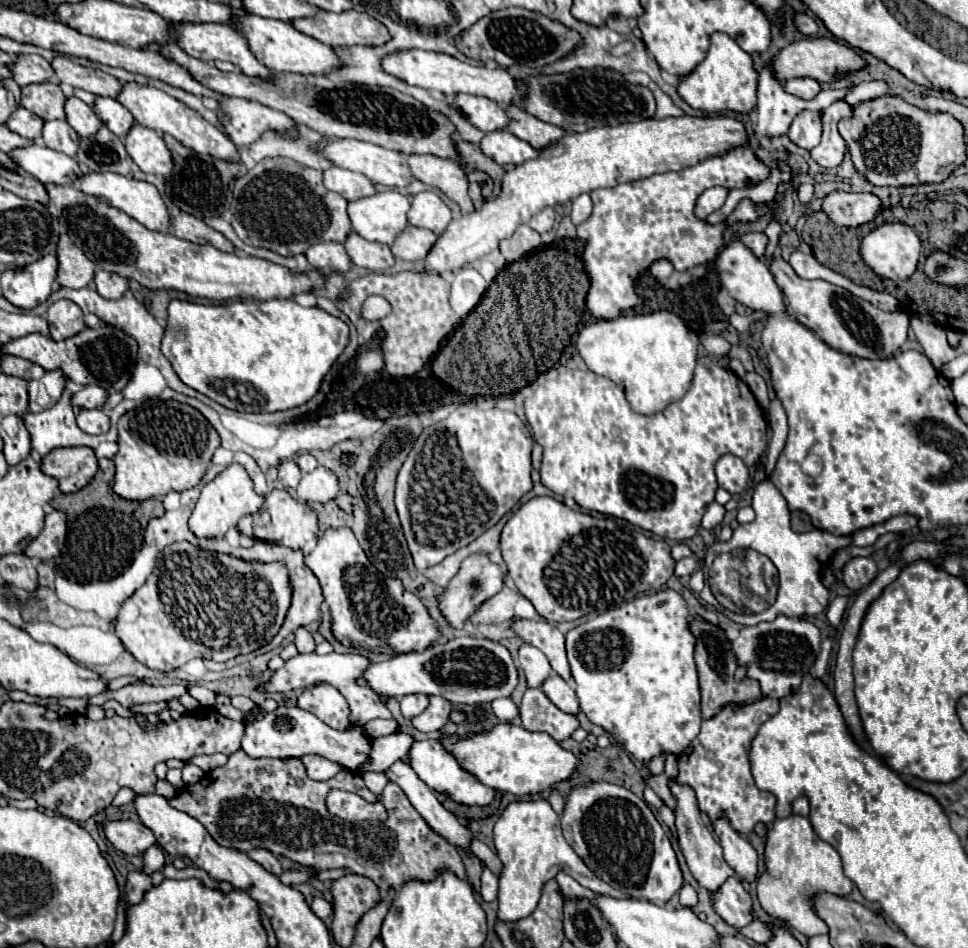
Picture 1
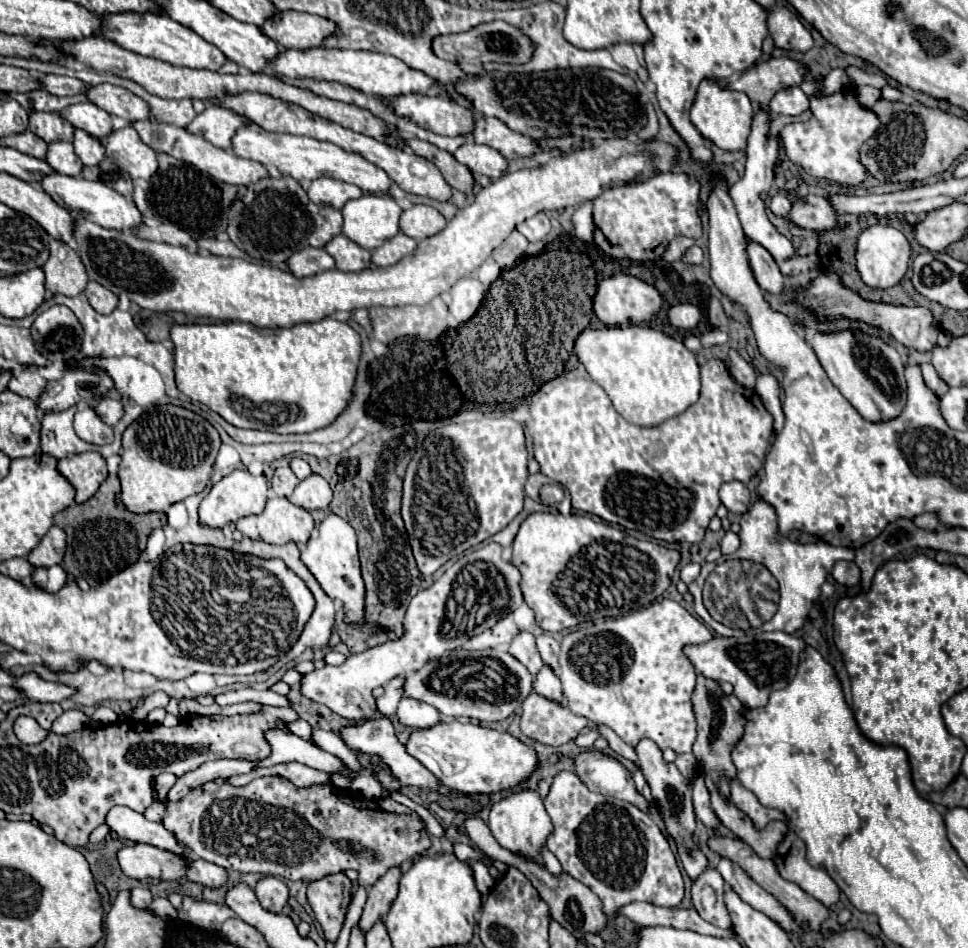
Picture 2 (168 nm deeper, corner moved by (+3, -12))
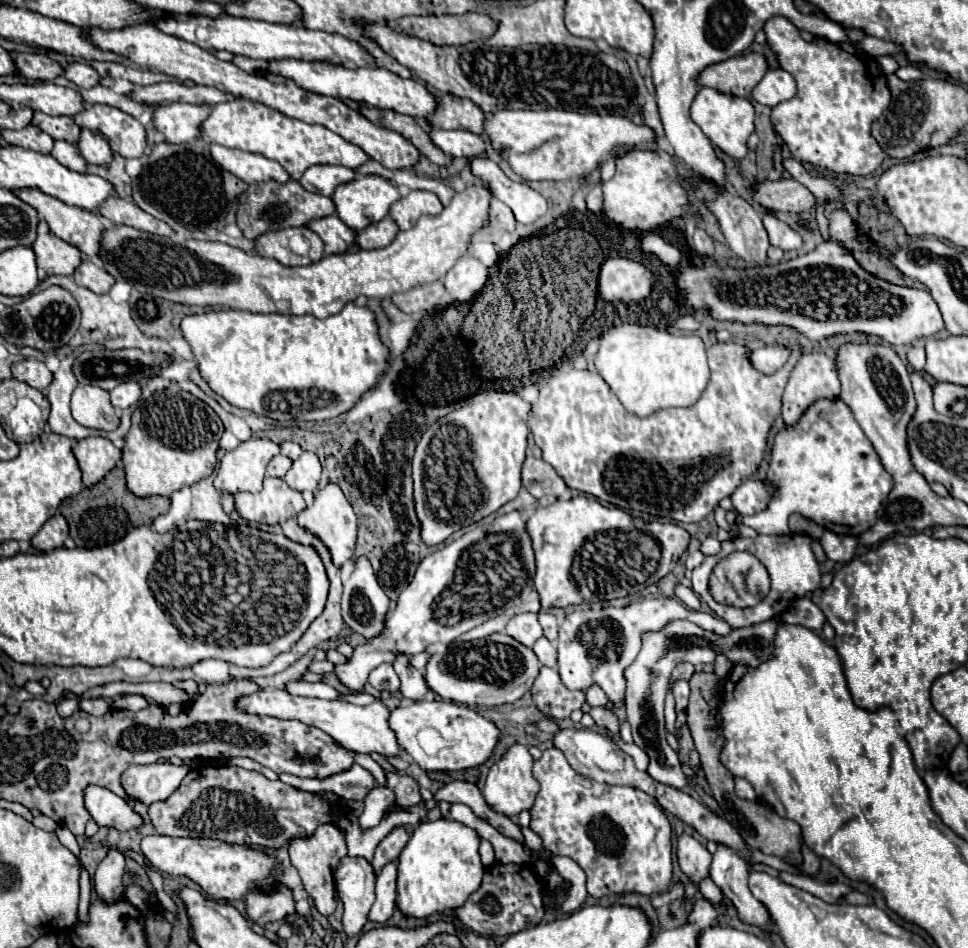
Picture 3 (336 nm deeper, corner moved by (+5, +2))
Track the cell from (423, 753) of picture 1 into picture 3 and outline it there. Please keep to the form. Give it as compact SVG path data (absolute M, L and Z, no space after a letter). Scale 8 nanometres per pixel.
M257 690L249 696L237 698L237 710L257 716L275 716L281 720L299 720L303 724L327 732L329 736L333 736L333 740L337 740L341 746L353 752L361 752L361 754L377 752L381 756L397 756L401 752L395 732L389 728L389 708L381 700L375 700L369 706L355 706L339 700L301 698L289 694L287 690Z

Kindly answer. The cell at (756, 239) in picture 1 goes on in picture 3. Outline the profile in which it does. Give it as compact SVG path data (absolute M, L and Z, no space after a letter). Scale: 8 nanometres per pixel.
M765 214L763 216L763 224L765 230L769 232L769 242L777 248L781 248L783 252L791 252L791 250L799 250L803 246L801 234L797 230L793 230L789 224L785 224L783 220Z

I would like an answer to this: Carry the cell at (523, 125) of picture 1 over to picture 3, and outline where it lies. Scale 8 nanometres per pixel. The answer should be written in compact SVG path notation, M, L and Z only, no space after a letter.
M443 94L437 98L437 112L433 112L433 116L427 116L427 120L433 124L433 128L461 128L473 134L483 134L485 114L471 100Z

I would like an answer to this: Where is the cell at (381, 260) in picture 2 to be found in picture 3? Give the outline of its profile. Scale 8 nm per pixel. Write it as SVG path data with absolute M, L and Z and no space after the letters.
M385 216L381 222L377 224L371 224L359 232L355 232L357 240L355 244L361 248L361 250L375 250L375 248L385 248L393 242L393 238L397 236L399 228L397 224L393 222L391 216Z

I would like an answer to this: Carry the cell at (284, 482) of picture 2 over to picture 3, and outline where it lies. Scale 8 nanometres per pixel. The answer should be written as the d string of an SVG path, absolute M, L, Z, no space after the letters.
M277 454L277 456L273 456L273 460L271 460L269 466L267 466L267 476L283 478L289 468L291 468L291 458L287 458L287 456L283 456L283 454Z

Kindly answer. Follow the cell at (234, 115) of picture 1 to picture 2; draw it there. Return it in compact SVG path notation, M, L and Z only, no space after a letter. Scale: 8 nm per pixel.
M207 104L207 108L197 114L197 118L187 126L187 130L195 134L203 134L213 146L231 150L231 138L235 136L235 130L241 130L247 126L249 118L235 114L233 110L227 110L219 104Z

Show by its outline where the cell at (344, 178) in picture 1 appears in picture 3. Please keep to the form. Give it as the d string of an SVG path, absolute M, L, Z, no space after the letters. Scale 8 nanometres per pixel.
M311 166L305 170L299 182L305 190L311 190L323 196L333 196L339 184L351 182L353 178L355 178L355 172L345 166Z

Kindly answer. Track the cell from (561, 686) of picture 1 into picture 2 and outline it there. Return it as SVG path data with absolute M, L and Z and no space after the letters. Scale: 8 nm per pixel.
M543 666L543 670L535 676L533 688L535 688L537 694L543 694L547 700L553 700L553 702L559 702L559 704L565 702L561 682L559 682L559 678L553 674L553 670L549 666Z

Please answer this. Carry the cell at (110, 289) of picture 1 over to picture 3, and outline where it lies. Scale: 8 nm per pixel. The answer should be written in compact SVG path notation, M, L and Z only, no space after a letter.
M83 260L81 266L75 268L73 280L75 280L77 286L89 288L95 294L107 294L109 288L113 286L113 282L115 282L115 278L109 276L109 272L105 272L103 268L99 268L91 260Z

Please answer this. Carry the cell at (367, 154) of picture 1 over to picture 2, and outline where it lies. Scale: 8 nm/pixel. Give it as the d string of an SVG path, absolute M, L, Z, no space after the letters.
M247 124L245 128L241 128L235 138L233 138L233 152L241 158L249 158L255 160L263 166L275 166L281 174L293 176L297 182L301 180L317 180L323 176L329 178L337 178L349 184L359 186L365 194L385 194L391 188L391 178L389 174L375 166L373 162L367 162L361 154L355 152L347 152L331 142L321 142L315 138L307 138L307 136L293 136L293 134L275 134L275 132L267 132L257 124Z

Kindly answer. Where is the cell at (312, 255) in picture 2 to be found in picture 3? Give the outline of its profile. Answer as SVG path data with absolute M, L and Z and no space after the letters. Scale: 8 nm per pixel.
M307 226L285 228L257 236L253 254L273 258L283 266L307 266L323 258L323 242Z

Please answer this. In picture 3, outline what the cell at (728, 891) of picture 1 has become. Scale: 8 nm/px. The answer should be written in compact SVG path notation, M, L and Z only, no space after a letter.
M681 834L677 842L677 862L679 868L687 874L689 880L699 884L705 876L709 876L711 866L711 854L703 844L699 844L693 836Z

